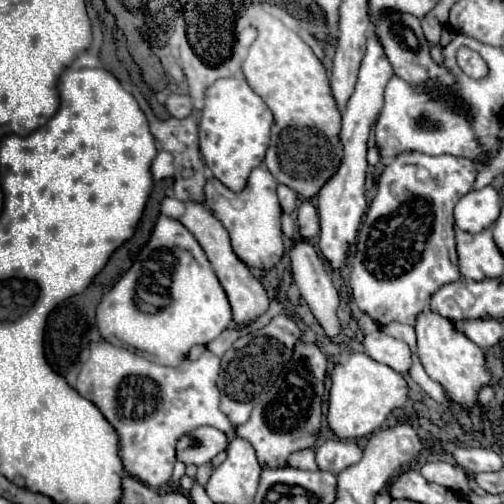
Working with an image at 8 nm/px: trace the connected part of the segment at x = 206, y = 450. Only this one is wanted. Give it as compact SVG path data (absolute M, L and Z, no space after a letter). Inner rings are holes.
M202 426L180 438L176 446L176 456L184 464L200 466L200 464L210 462L226 446L228 446L228 438L224 432L212 426Z

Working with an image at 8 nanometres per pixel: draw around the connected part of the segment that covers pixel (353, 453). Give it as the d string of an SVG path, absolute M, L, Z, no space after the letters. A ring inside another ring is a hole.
M330 438L316 450L316 464L324 472L340 474L344 468L360 460L360 446L352 440Z

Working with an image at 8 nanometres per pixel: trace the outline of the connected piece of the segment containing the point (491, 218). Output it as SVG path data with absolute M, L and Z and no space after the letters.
M492 186L468 192L454 208L456 226L470 234L478 234L494 226L498 214L498 192Z

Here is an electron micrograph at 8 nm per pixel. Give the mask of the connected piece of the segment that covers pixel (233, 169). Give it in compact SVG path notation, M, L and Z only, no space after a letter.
M222 78L206 90L200 130L200 152L204 164L232 192L240 192L246 186L250 172L262 164L266 148L270 144L272 112L266 102L238 78Z

